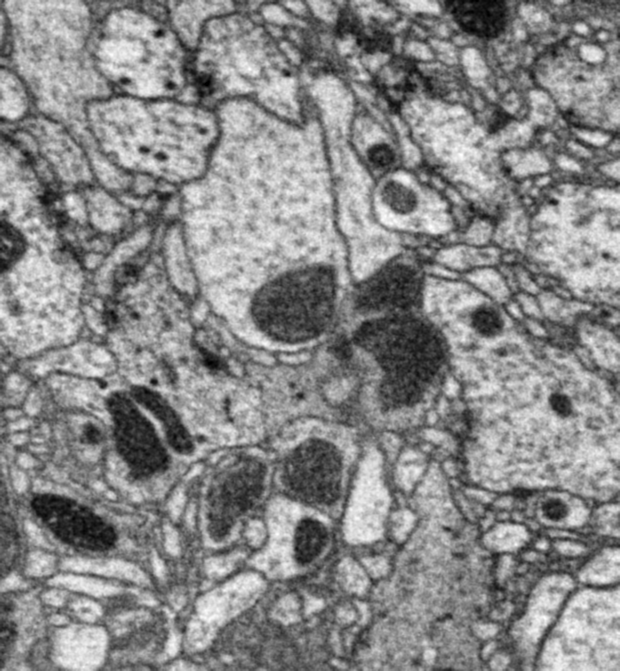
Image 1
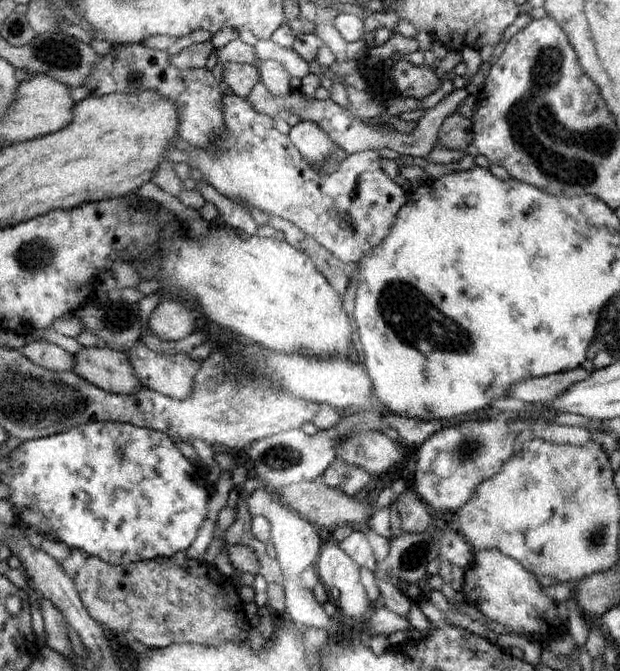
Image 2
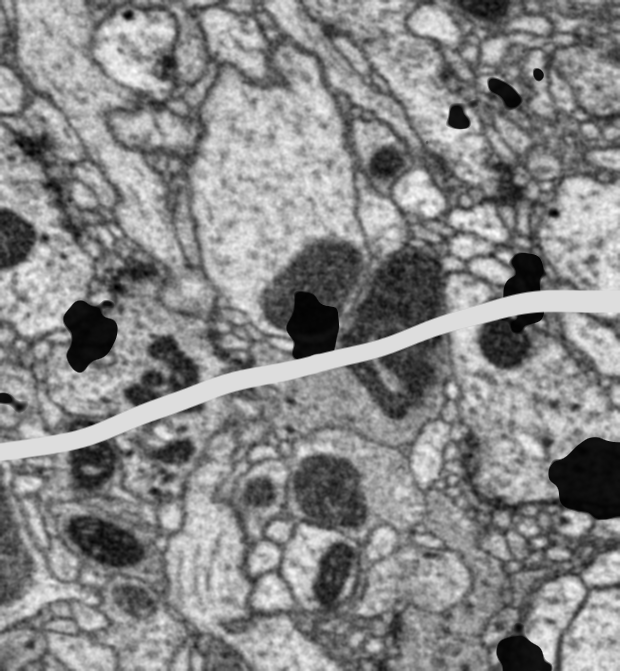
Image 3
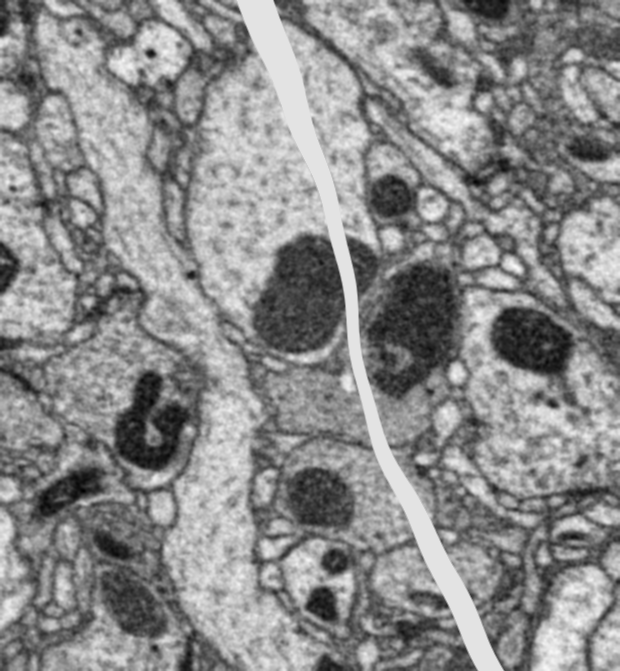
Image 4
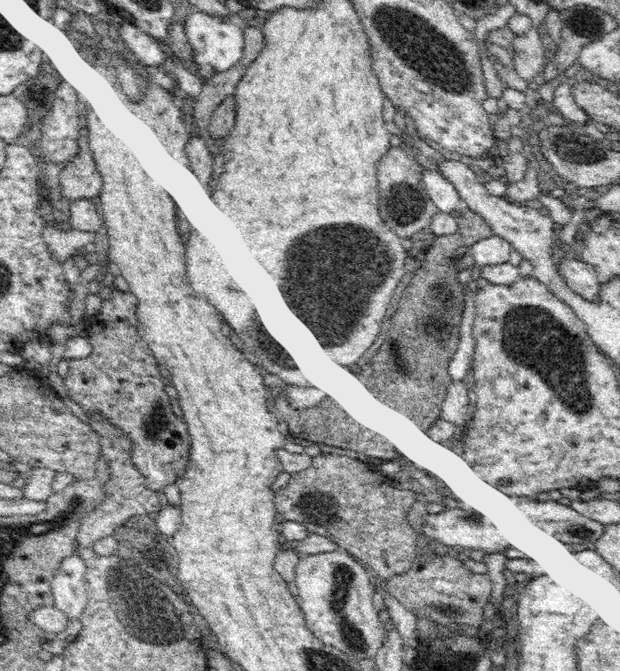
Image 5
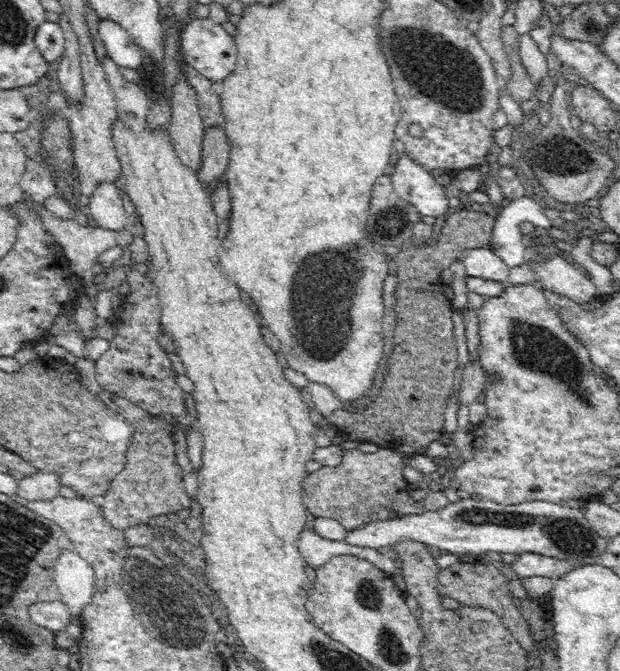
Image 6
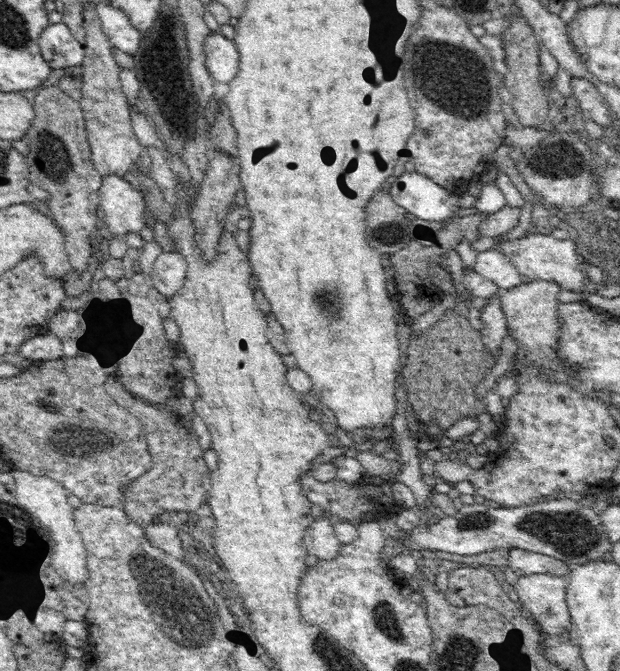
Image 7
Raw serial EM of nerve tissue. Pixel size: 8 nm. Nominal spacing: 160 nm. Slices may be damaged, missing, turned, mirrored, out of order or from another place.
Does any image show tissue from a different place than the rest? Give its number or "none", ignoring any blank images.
2

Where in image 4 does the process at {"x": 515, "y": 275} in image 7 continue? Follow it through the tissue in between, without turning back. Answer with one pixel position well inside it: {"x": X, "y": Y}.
{"x": 479, "y": 252}

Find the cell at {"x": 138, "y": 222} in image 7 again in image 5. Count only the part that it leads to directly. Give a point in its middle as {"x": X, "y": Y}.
{"x": 85, "y": 216}

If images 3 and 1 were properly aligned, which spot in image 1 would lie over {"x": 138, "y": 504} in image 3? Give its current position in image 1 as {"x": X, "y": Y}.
{"x": 135, "y": 498}

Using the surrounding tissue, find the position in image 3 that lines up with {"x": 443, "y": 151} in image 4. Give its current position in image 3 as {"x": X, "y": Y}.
{"x": 437, "y": 142}

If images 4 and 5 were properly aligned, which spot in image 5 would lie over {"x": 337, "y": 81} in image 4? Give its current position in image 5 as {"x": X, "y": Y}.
{"x": 336, "y": 71}

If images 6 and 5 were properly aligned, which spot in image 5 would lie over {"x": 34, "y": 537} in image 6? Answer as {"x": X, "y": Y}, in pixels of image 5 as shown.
{"x": 29, "y": 543}

